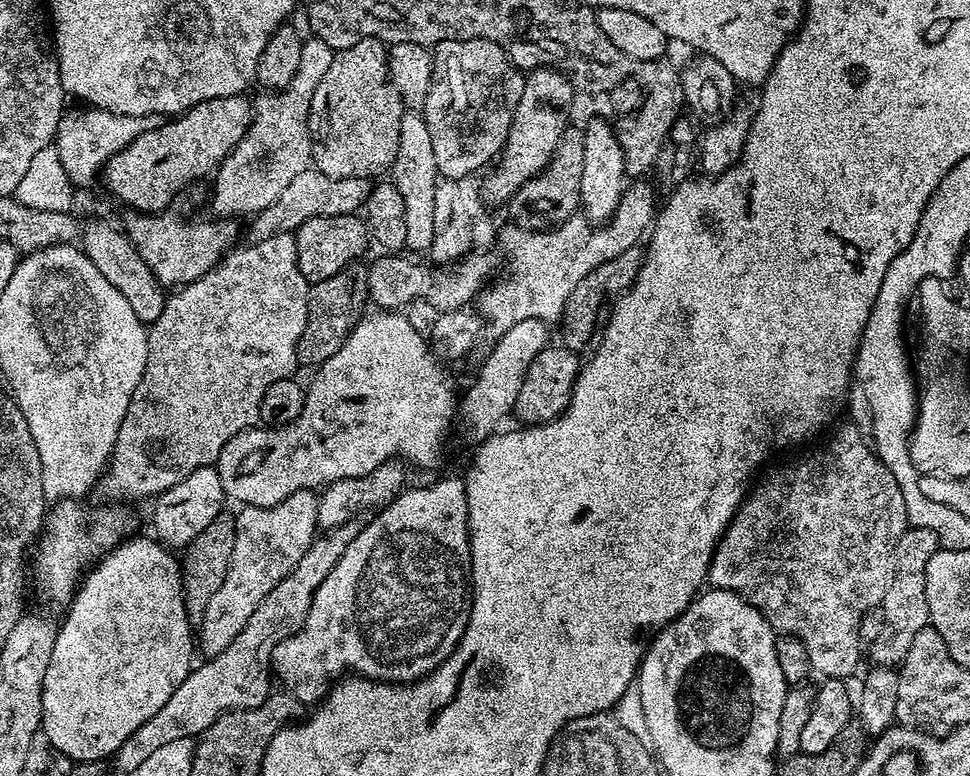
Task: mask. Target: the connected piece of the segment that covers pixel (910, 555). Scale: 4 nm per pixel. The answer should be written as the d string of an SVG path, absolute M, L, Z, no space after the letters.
M909 527L898 542L896 548L896 572L892 585L884 598L885 607L892 606L886 624L875 638L868 656L877 667L896 668L903 664L906 654L910 652L911 643L919 630L929 625L929 603L926 602L926 566L934 553L939 551L939 540L932 530L925 527Z

